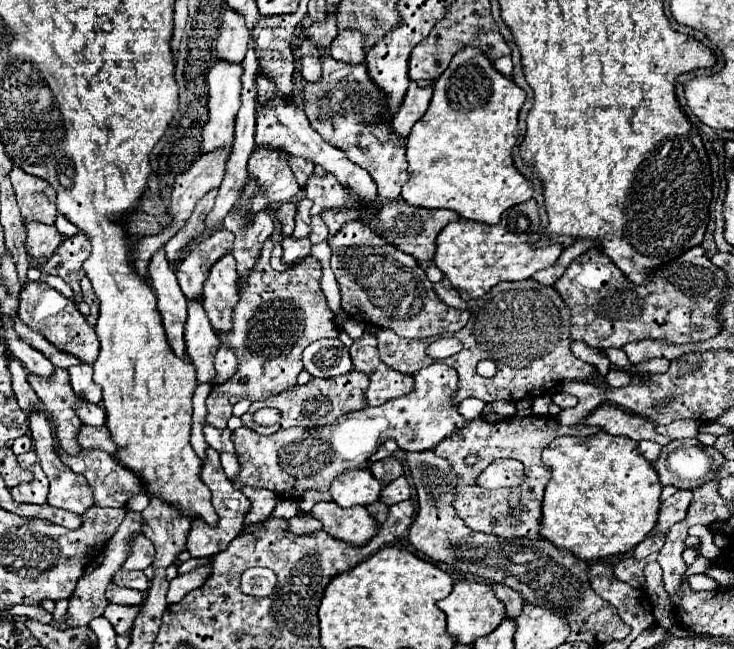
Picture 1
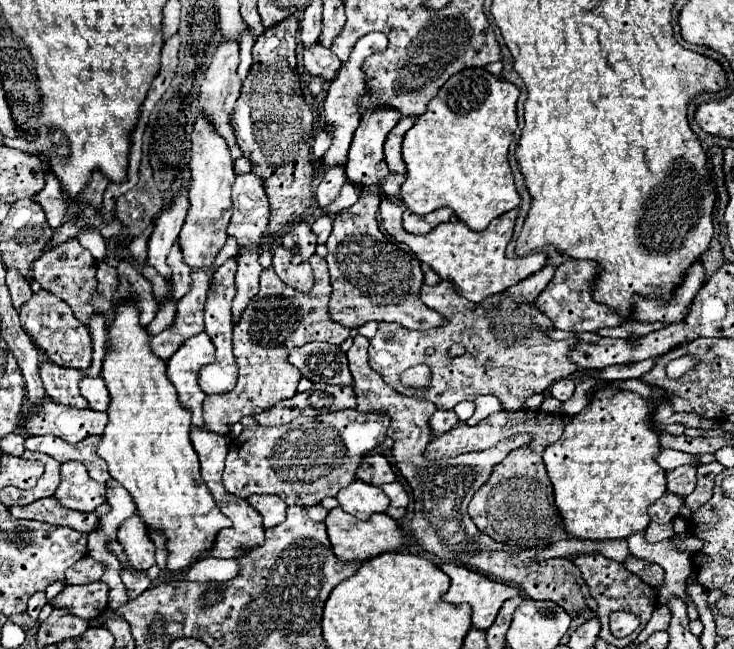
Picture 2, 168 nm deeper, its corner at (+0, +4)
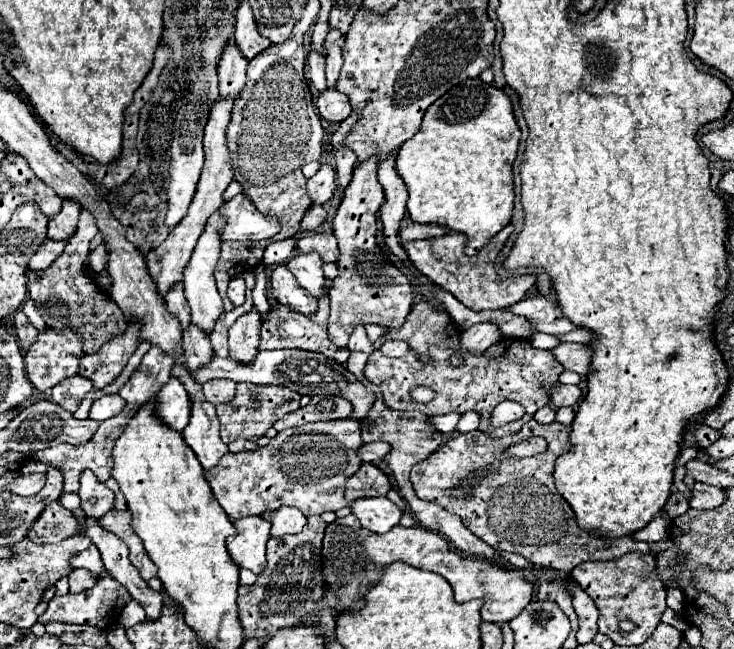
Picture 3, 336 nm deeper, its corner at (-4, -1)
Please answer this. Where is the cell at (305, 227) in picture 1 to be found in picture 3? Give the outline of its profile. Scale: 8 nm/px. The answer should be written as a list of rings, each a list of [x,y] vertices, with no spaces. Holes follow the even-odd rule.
[[[296,252],[292,256],[292,260],[286,262],[290,272],[296,276],[296,280],[300,282],[300,286],[304,286],[310,294],[314,294],[316,298],[322,294],[322,286],[324,286],[324,272],[322,272],[322,258],[316,252]]]

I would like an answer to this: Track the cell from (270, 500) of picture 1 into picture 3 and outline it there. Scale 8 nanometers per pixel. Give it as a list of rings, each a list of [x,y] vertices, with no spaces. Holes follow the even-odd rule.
[[[280,506],[274,512],[264,512],[262,518],[272,524],[272,536],[276,538],[284,534],[298,534],[306,524],[306,516],[300,510],[288,506]]]

